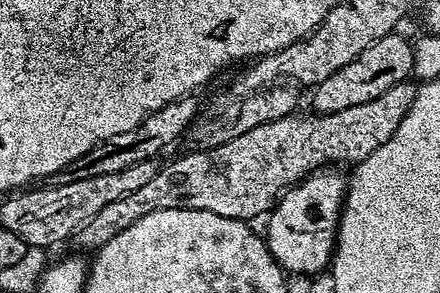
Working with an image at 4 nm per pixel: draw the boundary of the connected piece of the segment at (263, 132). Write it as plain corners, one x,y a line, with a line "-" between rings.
413,80
401,81
396,87
388,87
384,95
376,95
368,103
357,107
347,107
344,111
314,113
310,117
291,115
236,135
228,143
211,149
195,148
194,153
186,153
166,166
159,168
132,195
108,203
88,223
84,223
74,233
73,244
82,249
96,251
108,239
120,235
127,227
132,227
136,219
150,217
152,211
169,209
191,209
192,211
212,211
214,217
236,219
239,223
249,222
249,217
269,214
286,190
297,185
310,173
327,167
353,167
359,165
376,147
388,143
400,119
408,113
408,107
418,94
418,85

